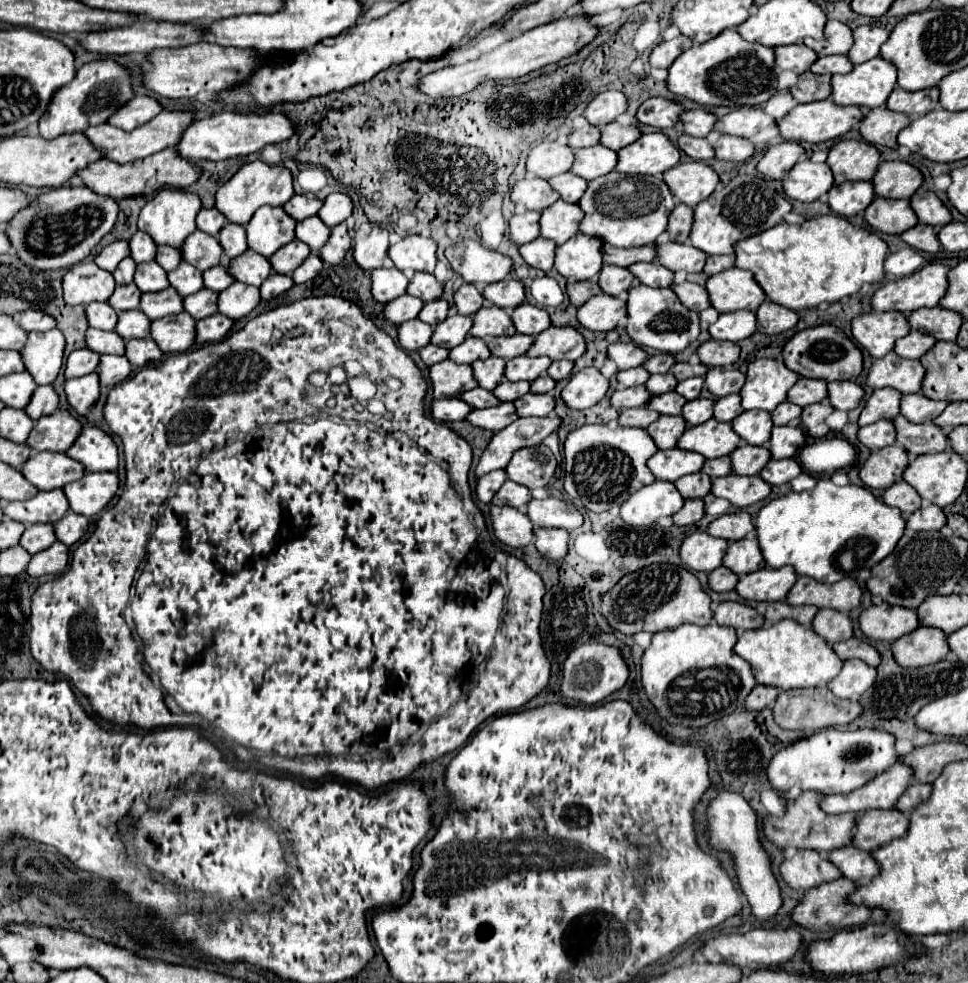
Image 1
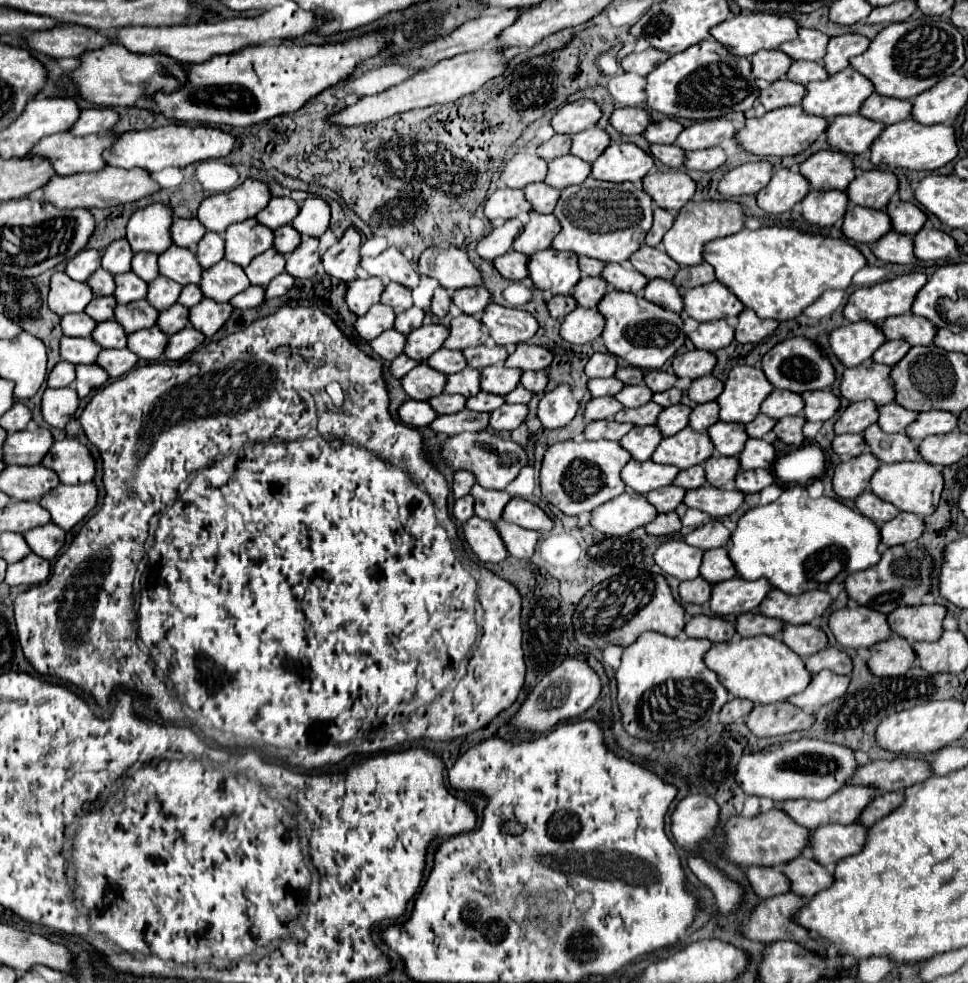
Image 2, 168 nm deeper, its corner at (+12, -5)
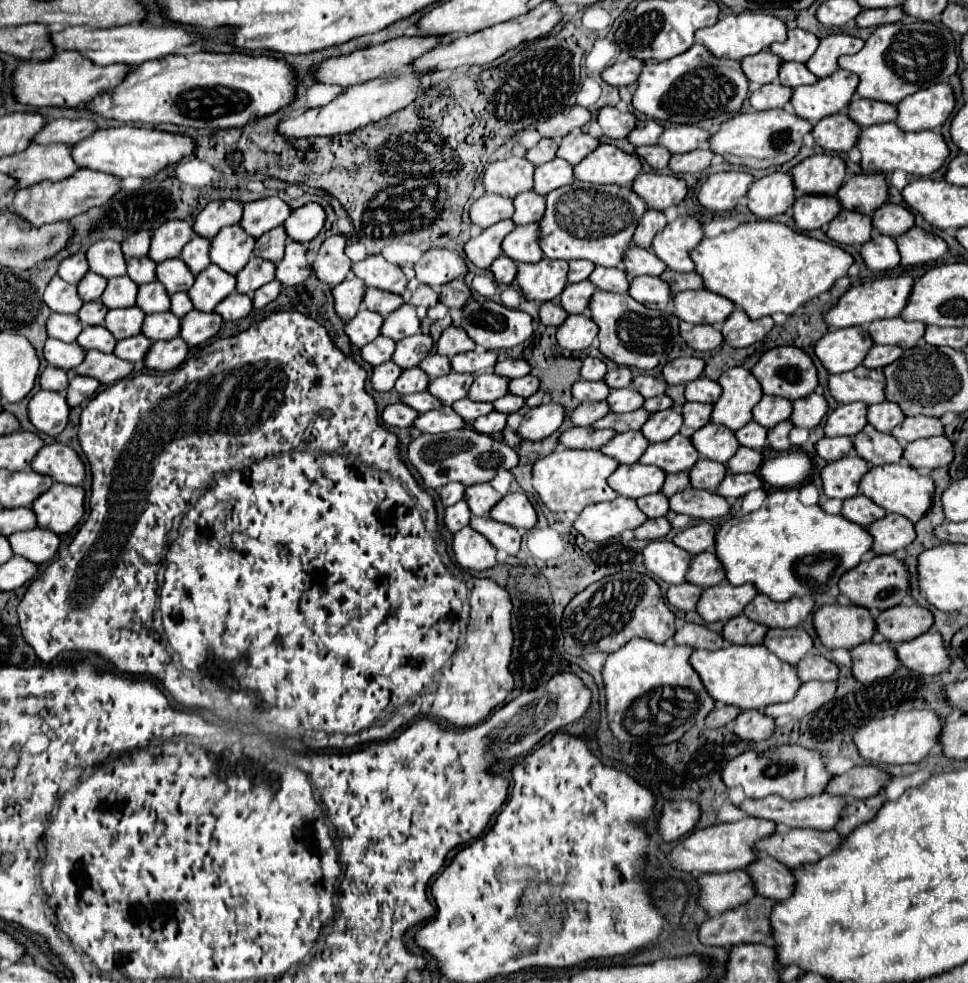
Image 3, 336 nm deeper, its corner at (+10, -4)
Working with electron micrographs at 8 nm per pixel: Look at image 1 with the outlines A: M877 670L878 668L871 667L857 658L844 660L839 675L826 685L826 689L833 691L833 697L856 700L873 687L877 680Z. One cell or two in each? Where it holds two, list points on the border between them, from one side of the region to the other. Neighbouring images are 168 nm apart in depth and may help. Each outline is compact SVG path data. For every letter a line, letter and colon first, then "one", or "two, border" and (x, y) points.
A: one

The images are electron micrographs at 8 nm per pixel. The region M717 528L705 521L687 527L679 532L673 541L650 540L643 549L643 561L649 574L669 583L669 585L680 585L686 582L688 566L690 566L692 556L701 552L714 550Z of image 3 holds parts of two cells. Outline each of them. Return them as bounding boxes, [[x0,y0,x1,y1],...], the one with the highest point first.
[[672,521,717,556],[643,540,691,586]]

